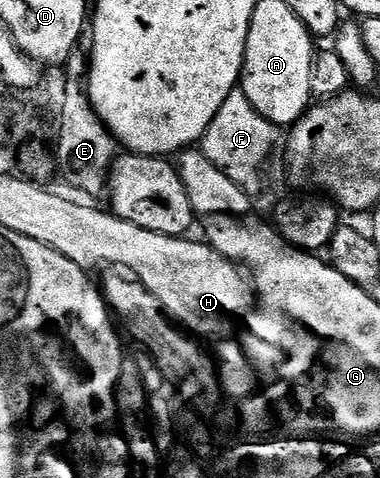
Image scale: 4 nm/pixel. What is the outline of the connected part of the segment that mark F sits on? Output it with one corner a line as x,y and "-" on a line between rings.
237,88
226,96
222,108
218,108
218,116
210,120
210,128
206,128
201,138
200,149
211,163
242,187
249,197
254,198
262,190
262,170
279,138
281,141
281,127
263,118
254,104
246,100
244,91

